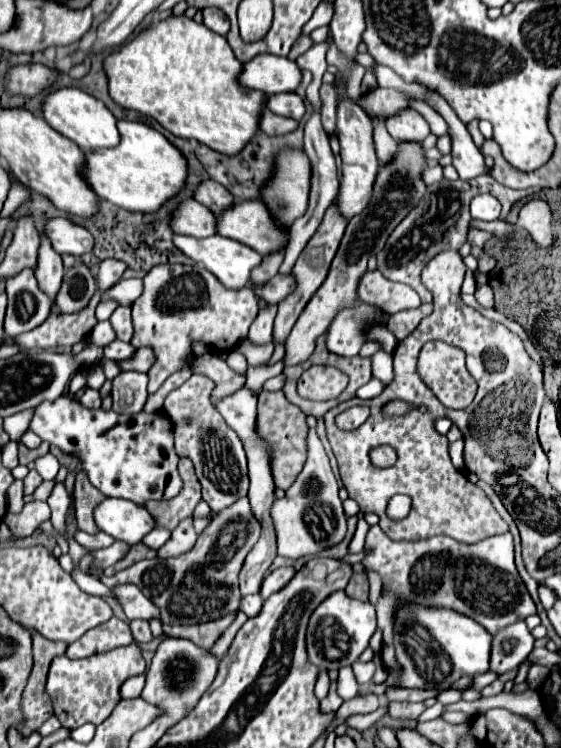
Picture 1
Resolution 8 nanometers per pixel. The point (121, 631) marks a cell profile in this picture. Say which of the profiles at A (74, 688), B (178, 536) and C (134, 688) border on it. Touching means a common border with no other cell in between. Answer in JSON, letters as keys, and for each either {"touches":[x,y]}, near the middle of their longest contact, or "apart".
{"A":{"touches":[97,652]},"B":"apart","C":"apart"}

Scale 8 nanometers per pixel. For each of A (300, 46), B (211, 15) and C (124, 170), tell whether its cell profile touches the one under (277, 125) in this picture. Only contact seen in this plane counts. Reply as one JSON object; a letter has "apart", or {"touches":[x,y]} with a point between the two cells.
{"A":"apart","B":"apart","C":"apart"}

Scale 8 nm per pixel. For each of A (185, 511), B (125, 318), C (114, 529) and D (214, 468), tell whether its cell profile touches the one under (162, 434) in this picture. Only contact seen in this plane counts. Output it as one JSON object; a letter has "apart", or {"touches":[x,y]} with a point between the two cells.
{"A":{"touches":[179,490]},"B":"apart","C":{"touches":[126,499]},"D":{"touches":[174,442]}}

